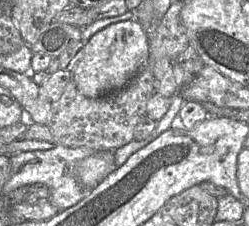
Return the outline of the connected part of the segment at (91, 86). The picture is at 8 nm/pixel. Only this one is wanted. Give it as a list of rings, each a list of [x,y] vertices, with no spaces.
[[[136,19],[117,22],[98,31],[85,43],[72,79],[82,95],[98,98],[124,87],[142,69],[148,56],[148,37],[139,22]]]

